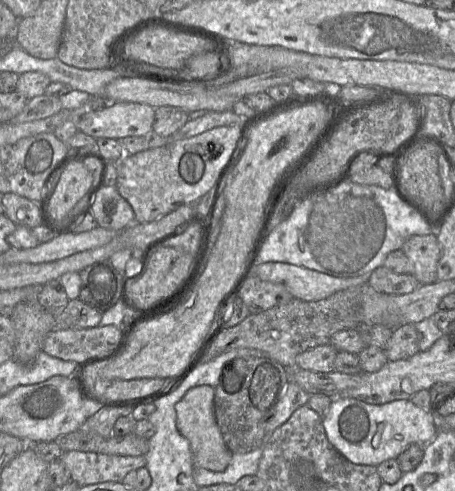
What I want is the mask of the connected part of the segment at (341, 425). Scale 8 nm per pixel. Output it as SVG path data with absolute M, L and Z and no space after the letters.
M337 396L322 421L327 439L346 459L375 467L385 460L396 459L411 444L428 444L438 432L434 414L417 407L411 400L373 405Z

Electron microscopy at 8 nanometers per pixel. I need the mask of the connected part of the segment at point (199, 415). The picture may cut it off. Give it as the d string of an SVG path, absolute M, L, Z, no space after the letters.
M201 385L188 390L176 403L176 425L179 432L188 439L193 455L194 466L213 472L222 472L230 464L232 453L224 443L214 414L215 389Z

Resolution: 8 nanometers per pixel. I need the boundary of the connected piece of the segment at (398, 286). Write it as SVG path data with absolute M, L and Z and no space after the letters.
M384 266L368 275L368 284L377 292L388 295L409 294L421 285L413 274L397 274Z

